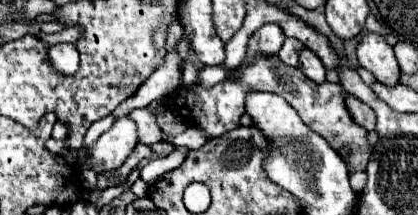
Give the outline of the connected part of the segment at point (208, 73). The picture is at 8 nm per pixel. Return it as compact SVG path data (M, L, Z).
M205 67L199 75L199 83L205 89L211 89L213 85L217 85L219 81L223 81L227 77L227 71L223 71L223 67Z

